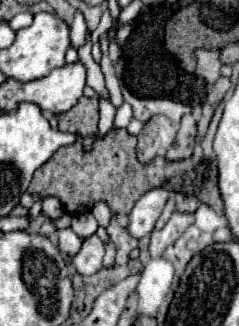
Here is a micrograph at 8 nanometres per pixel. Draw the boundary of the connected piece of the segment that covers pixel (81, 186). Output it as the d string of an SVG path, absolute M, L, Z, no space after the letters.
M111 129L107 137L95 139L93 151L85 153L81 141L61 147L41 165L29 185L29 193L37 197L55 195L69 213L89 211L97 201L107 201L113 213L129 213L135 201L153 187L165 187L183 193L195 193L197 199L209 205L217 215L223 215L223 199L217 187L217 163L207 157L193 155L185 161L169 163L165 157L155 157L149 163L139 163L135 157L135 137L127 129Z

